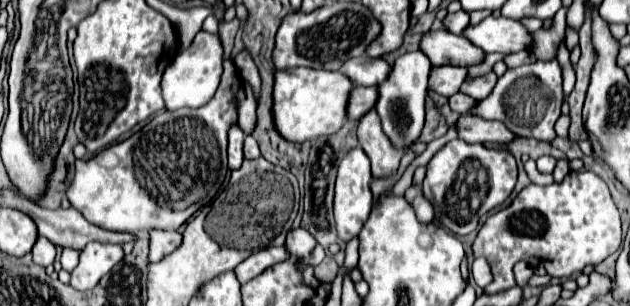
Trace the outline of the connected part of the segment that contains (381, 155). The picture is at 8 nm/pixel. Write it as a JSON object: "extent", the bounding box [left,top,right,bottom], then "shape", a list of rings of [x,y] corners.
{"extent":[358,109,408,179],"shape":[[[374,109],[360,119],[358,139],[360,139],[360,147],[372,161],[372,177],[378,179],[378,177],[398,175],[400,161],[406,155],[408,147],[398,151],[396,145],[390,145],[390,139],[386,137],[386,133],[382,133],[378,113],[374,113]]]}

